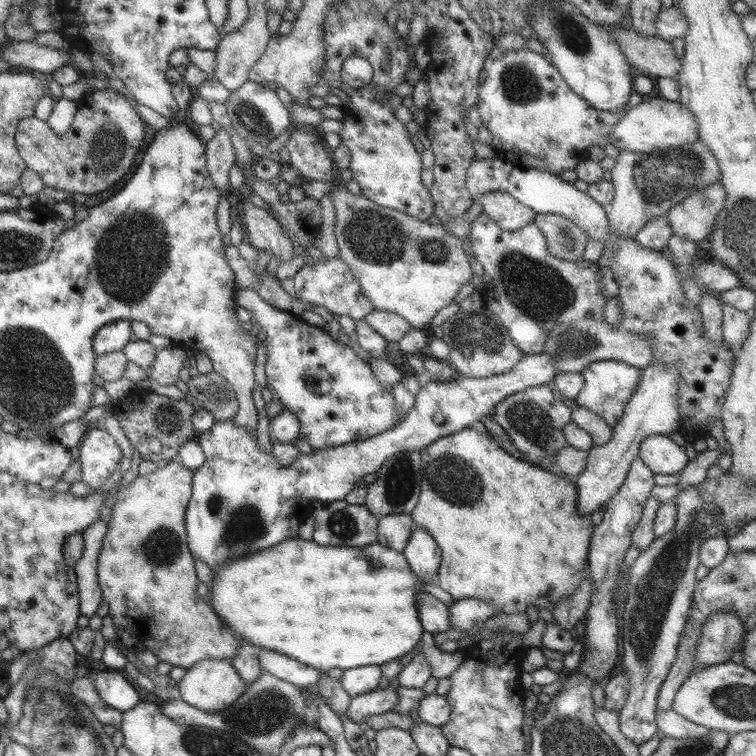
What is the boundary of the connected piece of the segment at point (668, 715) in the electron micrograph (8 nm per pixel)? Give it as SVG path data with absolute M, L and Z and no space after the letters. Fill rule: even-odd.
M673 708L657 711L657 729L665 736L678 738L702 738L708 736L711 729L701 724L690 722L680 716Z

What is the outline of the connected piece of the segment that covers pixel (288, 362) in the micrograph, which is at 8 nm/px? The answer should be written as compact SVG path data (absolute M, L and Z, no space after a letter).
M252 287L237 289L238 306L251 312L252 322L260 324L266 332L267 344L266 377L272 385L275 397L285 410L296 414L300 422L300 434L316 449L336 448L344 444L366 440L384 433L400 424L405 416L400 416L396 400L391 392L384 390L376 380L369 361L358 357L352 347L334 340L323 327L306 323L292 312L280 310L268 304Z

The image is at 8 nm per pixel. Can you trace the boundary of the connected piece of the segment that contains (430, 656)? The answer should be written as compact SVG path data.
M424 629L421 641L423 652L432 667L432 676L436 678L449 678L449 676L464 662L464 654L455 651L448 653L435 645L434 635Z

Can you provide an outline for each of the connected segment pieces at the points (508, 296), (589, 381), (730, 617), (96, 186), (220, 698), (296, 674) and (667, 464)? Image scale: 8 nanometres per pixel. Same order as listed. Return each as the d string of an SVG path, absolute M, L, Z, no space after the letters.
M479 214L476 220L472 223L471 233L469 234L470 244L472 244L472 252L474 252L474 258L478 260L483 266L484 275L482 280L485 284L483 290L484 307L488 308L494 315L497 316L498 320L507 328L510 338L513 343L525 354L540 354L543 352L546 339L550 334L550 331L557 325L563 322L576 322L583 318L593 318L594 320L605 320L605 308L607 303L607 296L603 293L603 284L599 275L599 266L595 262L590 262L586 259L580 259L575 262L566 262L561 258L552 256L547 249L547 242L544 233L540 230L540 227L534 222L524 226L524 228L511 231L502 230L496 222L494 222L487 214Z
M600 360L586 366L581 374L585 384L578 397L572 402L592 410L604 419L609 426L616 426L620 419L624 417L624 407L628 405L628 399L632 398L634 391L638 389L641 370L616 360Z
M717 612L709 616L701 631L695 663L689 674L705 666L730 661L734 650L741 647L745 639L743 619L733 612Z
M95 89L77 101L79 109L66 134L58 136L46 121L31 116L18 123L15 143L25 166L42 177L45 186L92 196L108 190L132 168L144 144L145 122L134 104L114 89Z
M228 658L224 660L204 659L190 666L184 678L177 682L177 697L204 712L220 712L232 706L247 689L247 685L232 666Z
M260 650L260 652L262 652L259 654L261 669L286 682L304 689L317 684L320 680L321 672L317 668L306 666L306 664L302 664L294 658L288 658L284 654L278 654L278 652L266 652L266 650Z
M653 435L644 438L639 448L639 457L654 474L675 474L690 462L692 452L676 444L668 435Z

